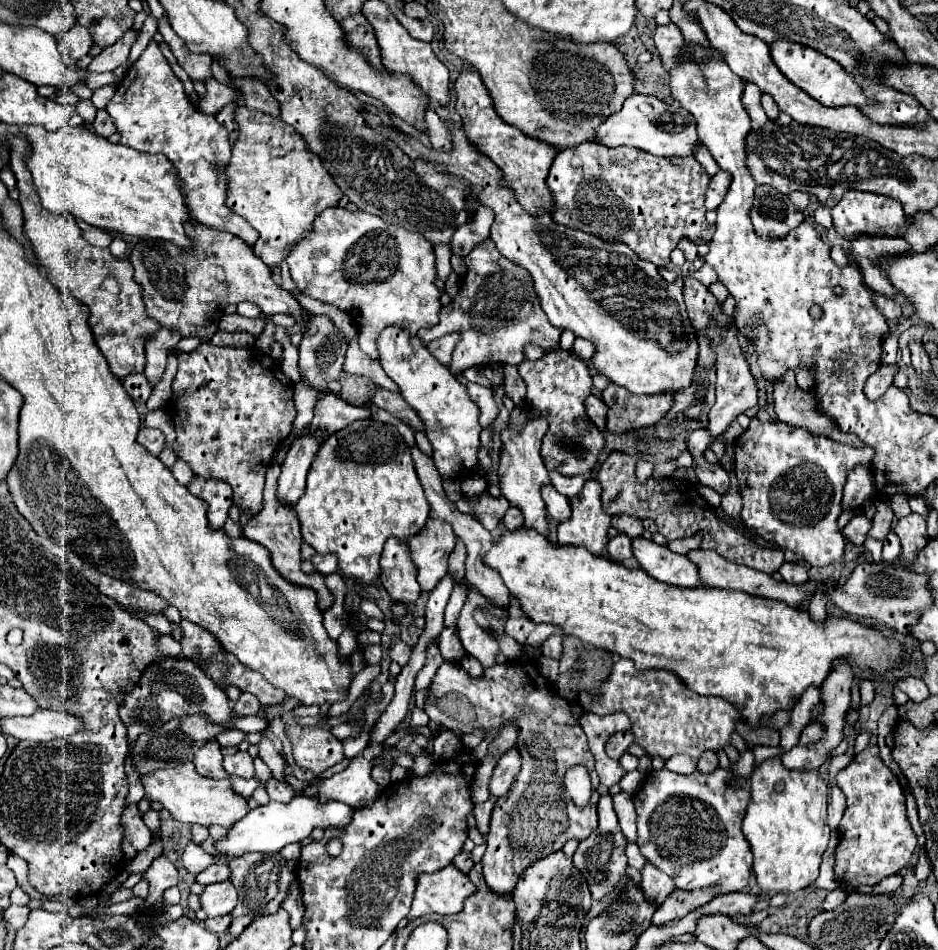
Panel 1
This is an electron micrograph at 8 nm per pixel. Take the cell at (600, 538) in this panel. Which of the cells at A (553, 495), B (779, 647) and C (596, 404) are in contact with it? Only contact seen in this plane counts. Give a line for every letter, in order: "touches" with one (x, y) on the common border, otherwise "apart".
A: touches (571, 512)
B: touches (583, 547)
C: apart

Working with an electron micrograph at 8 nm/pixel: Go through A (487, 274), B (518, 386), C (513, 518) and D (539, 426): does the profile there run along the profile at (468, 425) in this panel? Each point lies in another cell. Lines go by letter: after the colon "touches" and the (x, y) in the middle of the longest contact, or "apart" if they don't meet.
A: touches (450, 371)
B: apart
C: apart
D: apart

